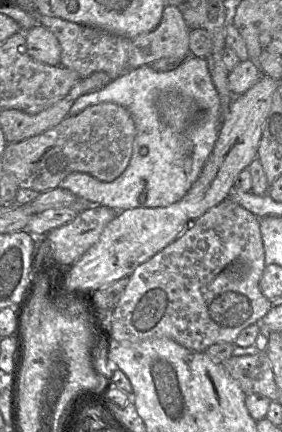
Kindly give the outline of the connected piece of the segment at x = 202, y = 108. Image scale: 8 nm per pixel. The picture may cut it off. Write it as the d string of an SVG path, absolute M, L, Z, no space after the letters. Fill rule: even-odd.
M189 55L176 69L169 72L155 72L150 66L127 71L103 89L80 96L71 106L69 116L75 116L89 106L104 102L115 103L126 108L134 121L136 134L127 168L112 182L99 181L87 173L73 172L60 183L59 187L72 192L78 198L119 212L135 208L167 207L181 200L199 177L213 150L221 125L220 98L212 82L206 60ZM161 92L175 92L194 101L194 118L186 123L181 132L173 132L160 121L155 99Z

